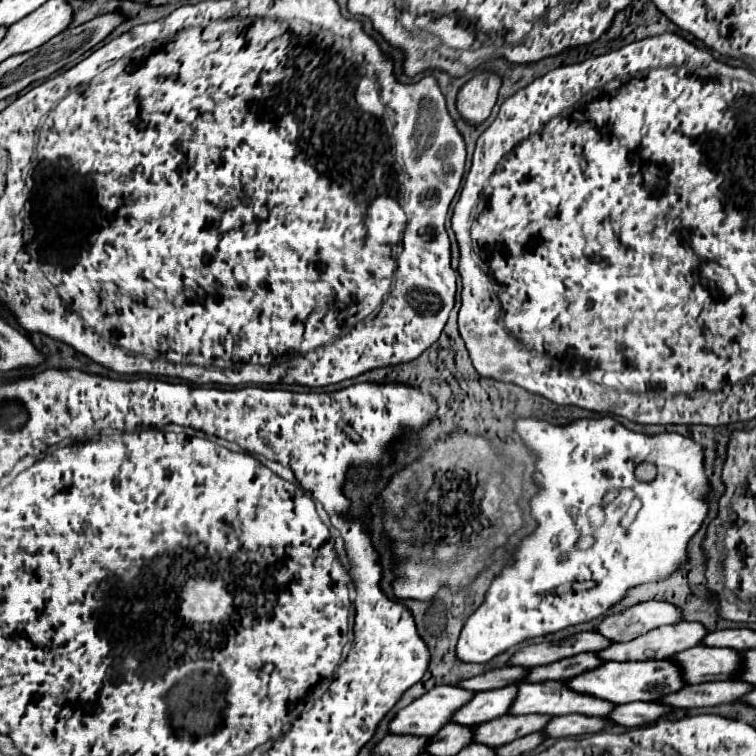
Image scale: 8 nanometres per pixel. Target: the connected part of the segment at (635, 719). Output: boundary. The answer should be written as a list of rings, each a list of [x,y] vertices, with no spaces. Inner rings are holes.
[[[631,702],[631,706],[615,706],[605,718],[611,720],[613,724],[625,726],[625,728],[635,728],[641,724],[655,722],[663,714],[673,712],[673,708],[655,704],[655,702]]]

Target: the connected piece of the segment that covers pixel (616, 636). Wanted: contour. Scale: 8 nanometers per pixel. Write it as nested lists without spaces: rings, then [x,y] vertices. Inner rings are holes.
[[[639,602],[619,614],[607,616],[599,626],[597,632],[611,642],[629,642],[637,636],[647,634],[653,628],[665,626],[665,624],[675,624],[679,622],[679,610],[671,606],[669,602]]]

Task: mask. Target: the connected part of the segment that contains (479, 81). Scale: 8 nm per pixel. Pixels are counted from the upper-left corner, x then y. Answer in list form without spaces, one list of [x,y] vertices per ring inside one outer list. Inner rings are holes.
[[[479,74],[471,78],[457,96],[457,110],[461,118],[471,126],[483,124],[497,102],[499,86],[501,78],[495,74]]]

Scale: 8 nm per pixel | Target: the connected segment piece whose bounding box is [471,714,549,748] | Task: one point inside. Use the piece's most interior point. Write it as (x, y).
(504, 729)

